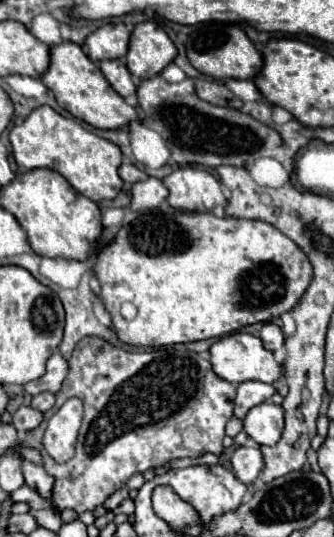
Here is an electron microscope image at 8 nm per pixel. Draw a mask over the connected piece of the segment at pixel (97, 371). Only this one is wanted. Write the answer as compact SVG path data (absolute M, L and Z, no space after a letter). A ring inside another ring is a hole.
M85 337L79 341L69 359L69 375L57 393L55 409L59 409L69 397L79 397L85 405L85 417L79 431L75 457L59 465L43 449L41 439L51 411L45 413L45 419L37 429L25 433L21 445L37 449L43 457L45 471L55 477L51 505L59 511L73 509L75 513L83 513L93 511L97 505L103 505L103 501L121 489L133 473L145 473L147 469L163 467L171 459L179 457L201 457L205 453L219 455L223 451L225 425L233 415L235 385L219 379L207 359L203 359L199 353L187 351L183 345L133 353L115 347L101 337Z

